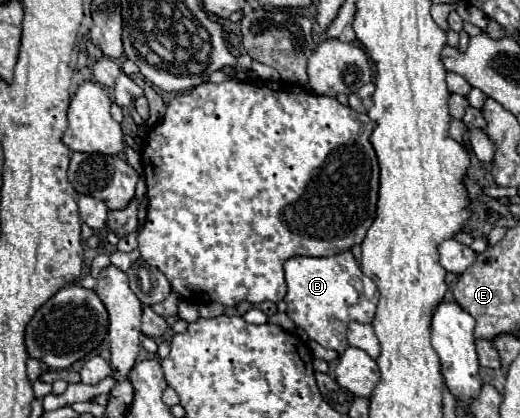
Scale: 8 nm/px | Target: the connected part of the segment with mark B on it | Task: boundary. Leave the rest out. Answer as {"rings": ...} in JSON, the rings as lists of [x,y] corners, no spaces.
{"rings":[[[351,251],[333,257],[291,257],[285,263],[285,283],[289,319],[303,329],[311,341],[317,341],[339,355],[347,349],[347,325],[351,321],[371,323],[375,317],[377,285],[363,275]]]}

